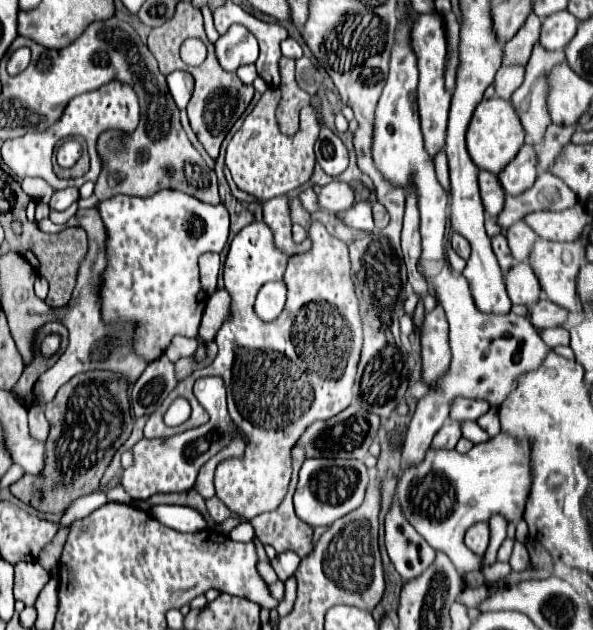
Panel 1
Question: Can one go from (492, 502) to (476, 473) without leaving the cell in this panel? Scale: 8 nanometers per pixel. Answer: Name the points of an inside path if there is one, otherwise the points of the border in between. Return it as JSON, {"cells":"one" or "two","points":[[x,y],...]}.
{"cells":"one","points":[[479,481]]}

